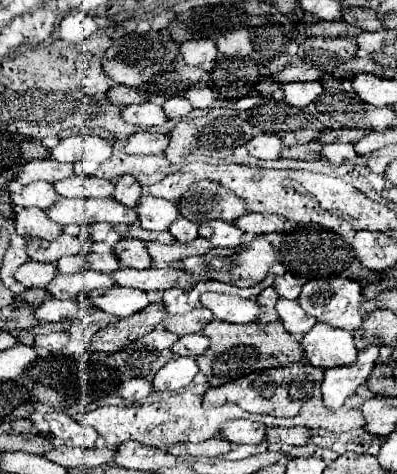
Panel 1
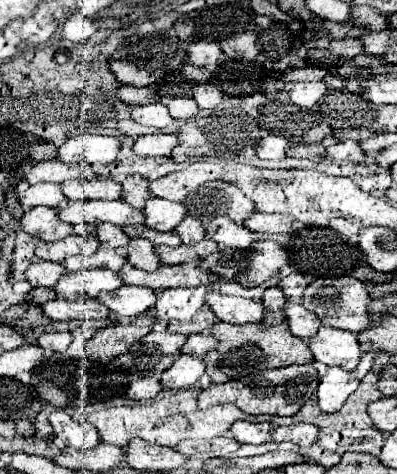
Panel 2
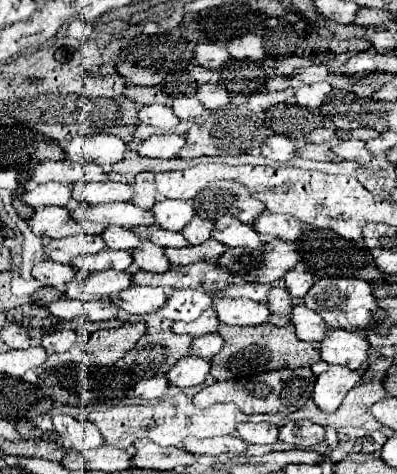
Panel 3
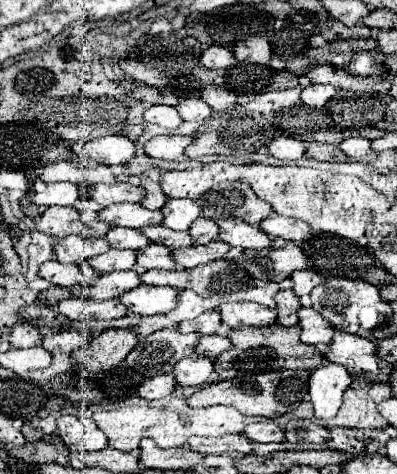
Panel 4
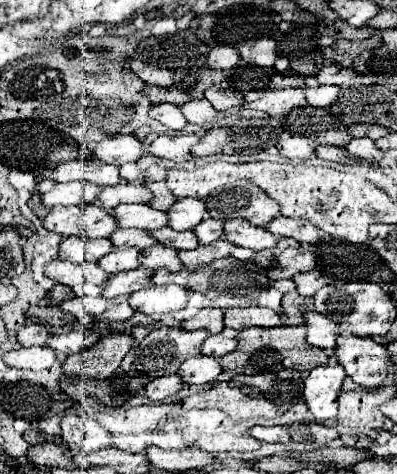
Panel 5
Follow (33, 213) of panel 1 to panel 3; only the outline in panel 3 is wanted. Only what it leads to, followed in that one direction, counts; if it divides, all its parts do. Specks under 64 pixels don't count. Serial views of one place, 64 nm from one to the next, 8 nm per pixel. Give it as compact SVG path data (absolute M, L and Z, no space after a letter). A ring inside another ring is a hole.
M44 206L36 208L32 218L26 220L30 230L36 236L48 236L48 238L66 238L72 234L82 234L84 228L78 220L72 220L66 208L60 206Z

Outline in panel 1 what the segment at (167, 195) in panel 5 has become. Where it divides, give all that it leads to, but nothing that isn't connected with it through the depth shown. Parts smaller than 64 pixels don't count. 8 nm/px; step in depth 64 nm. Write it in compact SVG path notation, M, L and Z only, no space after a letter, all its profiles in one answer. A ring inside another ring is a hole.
M120 176L116 180L116 192L112 196L116 202L126 204L128 208L134 208L140 196L142 196L142 186L138 184L136 178L132 178L132 176Z

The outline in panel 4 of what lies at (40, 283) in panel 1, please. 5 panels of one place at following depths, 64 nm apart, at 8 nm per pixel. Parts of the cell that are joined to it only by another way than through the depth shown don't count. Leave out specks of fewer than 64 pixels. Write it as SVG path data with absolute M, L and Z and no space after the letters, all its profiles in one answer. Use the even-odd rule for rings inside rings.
M50 260L40 266L40 278L60 288L74 288L78 284L88 286L98 276L100 274L94 272L90 266L82 266L82 264L60 264L58 260Z

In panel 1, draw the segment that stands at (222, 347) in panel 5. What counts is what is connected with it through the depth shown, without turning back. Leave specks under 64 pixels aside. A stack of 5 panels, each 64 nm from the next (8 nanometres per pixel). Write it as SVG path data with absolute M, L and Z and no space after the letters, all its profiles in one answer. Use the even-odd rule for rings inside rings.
M188 334L178 338L178 342L172 346L172 352L176 356L198 356L208 348L208 338L202 334Z

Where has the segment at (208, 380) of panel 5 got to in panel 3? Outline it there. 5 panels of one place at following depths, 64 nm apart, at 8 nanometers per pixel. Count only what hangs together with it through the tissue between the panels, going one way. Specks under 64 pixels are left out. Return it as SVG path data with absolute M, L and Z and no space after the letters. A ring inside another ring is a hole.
M184 356L168 370L166 376L168 376L170 386L186 388L186 386L202 384L208 372L210 372L208 360L200 360L200 358L194 358L194 356Z

